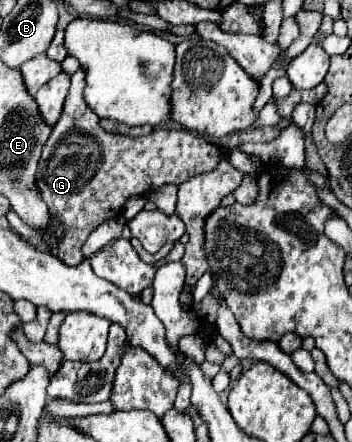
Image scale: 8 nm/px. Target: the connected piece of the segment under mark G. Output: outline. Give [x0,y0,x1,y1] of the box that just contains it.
[35,69,221,265]

